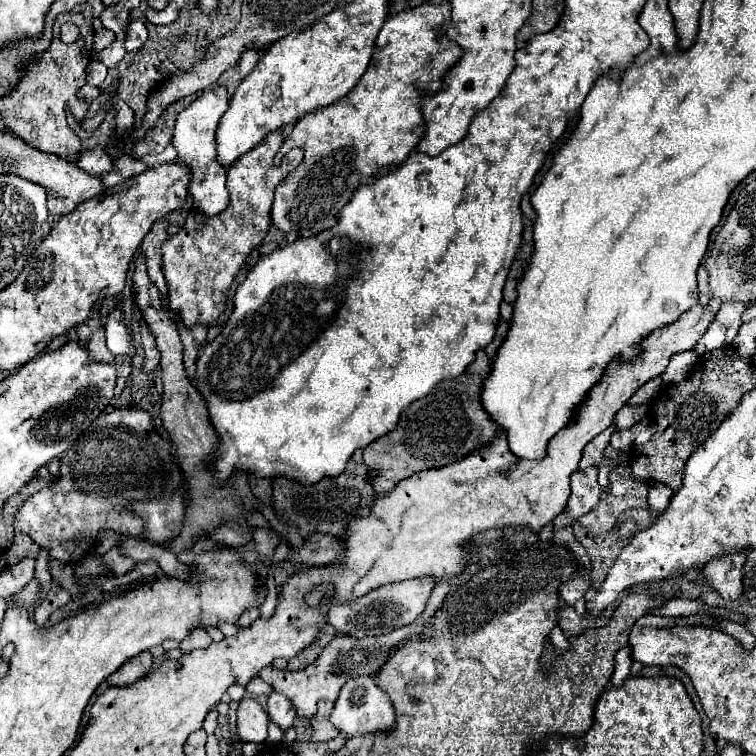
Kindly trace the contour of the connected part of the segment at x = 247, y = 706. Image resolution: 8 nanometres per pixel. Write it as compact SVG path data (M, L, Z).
M245 696L237 710L237 732L243 742L263 744L267 740L269 718L259 700Z

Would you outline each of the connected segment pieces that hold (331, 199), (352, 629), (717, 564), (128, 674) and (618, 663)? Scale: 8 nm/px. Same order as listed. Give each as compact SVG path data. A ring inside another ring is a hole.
M425 2L413 10L403 10L393 16L389 16L377 36L375 44L375 56L371 64L367 66L365 74L357 82L357 86L337 104L331 104L323 110L315 110L309 116L301 118L291 134L283 140L283 146L279 150L279 158L285 156L291 148L301 148L305 152L301 166L297 166L275 190L275 202L271 210L273 226L287 234L289 238L309 238L317 232L323 232L337 224L337 216L341 208L351 200L357 186L363 182L363 178L373 178L381 172L381 168L391 164L401 164L407 160L407 156L413 152L413 148L419 144L425 124L421 122L419 112L419 90L417 86L425 88L429 94L439 90L443 86L443 76L449 72L449 68L459 60L461 48L457 44L449 42L441 32L445 32L449 24L449 10L451 6L447 2L443 4L431 4Z
M431 576L425 578L413 578L413 580L403 580L403 582L395 582L395 584L383 584L375 590L369 590L363 598L357 598L355 602L335 602L335 588L331 584L321 584L315 586L311 592L307 592L305 596L305 604L309 608L319 608L323 604L323 600L331 600L327 604L327 624L333 626L339 634L347 634L347 636L355 636L355 638L365 638L365 636L379 636L379 634L387 634L395 628L401 628L403 624L411 624L415 622L421 612L425 610L425 604L431 596L433 590L433 580Z
M739 552L735 556L721 556L719 560L711 560L711 564L703 568L703 582L721 598L737 600L743 590L741 580L745 558L747 552Z
M143 652L135 658L131 658L129 662L125 662L117 672L113 672L107 682L111 686L129 686L135 680L141 680L143 676L147 676L153 668L153 656L149 652Z
M625 646L615 656L615 672L611 678L611 686L617 686L617 688L623 686L623 682L629 676L629 668L631 668L631 648Z

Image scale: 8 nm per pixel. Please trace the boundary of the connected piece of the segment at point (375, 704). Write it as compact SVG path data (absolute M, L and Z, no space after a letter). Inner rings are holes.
M357 676L355 680L347 682L335 702L335 710L331 714L331 724L345 734L345 738L353 738L359 734L373 734L373 732L391 732L395 728L395 708L389 696L377 688L371 676Z

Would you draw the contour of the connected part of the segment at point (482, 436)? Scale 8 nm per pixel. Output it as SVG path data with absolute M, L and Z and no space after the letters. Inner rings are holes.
M479 350L475 362L471 362L461 376L437 384L433 392L421 400L415 400L407 410L401 412L395 430L365 448L363 462L371 468L377 496L391 492L391 488L415 472L453 464L493 442L497 428L481 406L481 384L489 370L491 360L487 360L487 354Z

